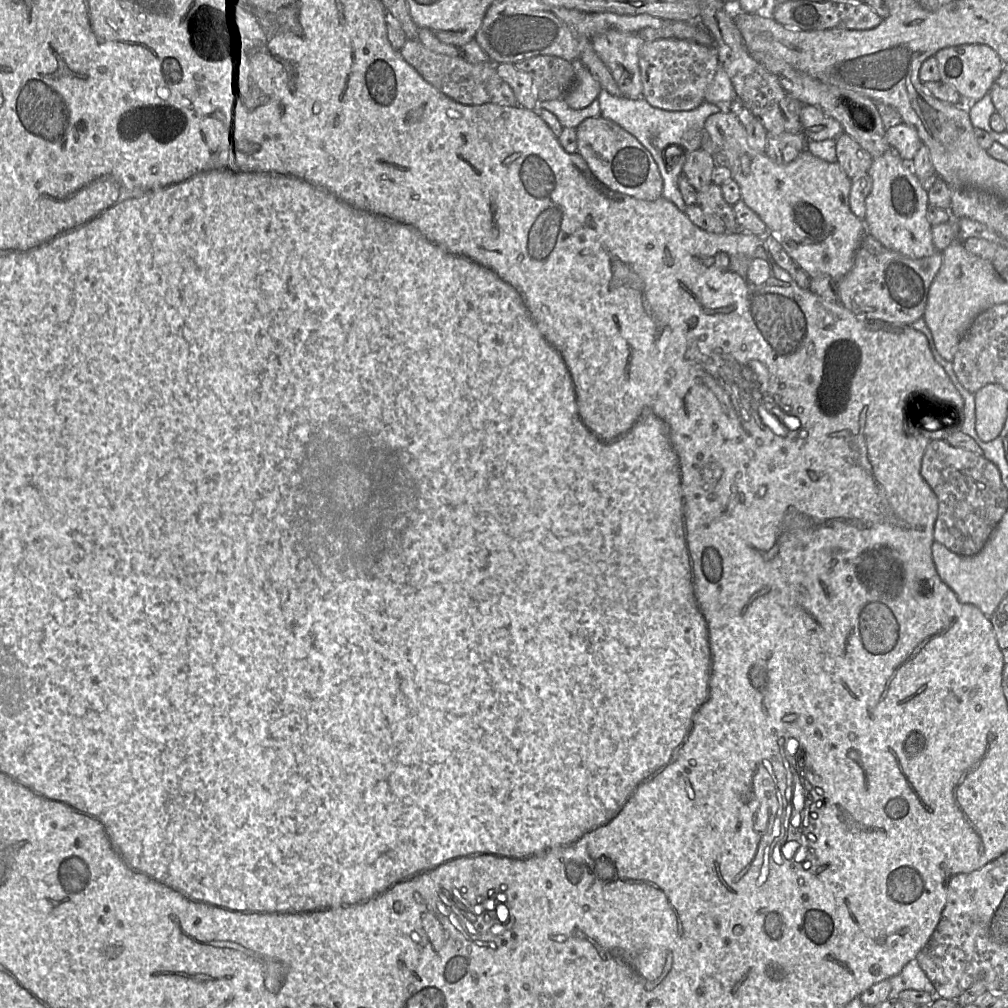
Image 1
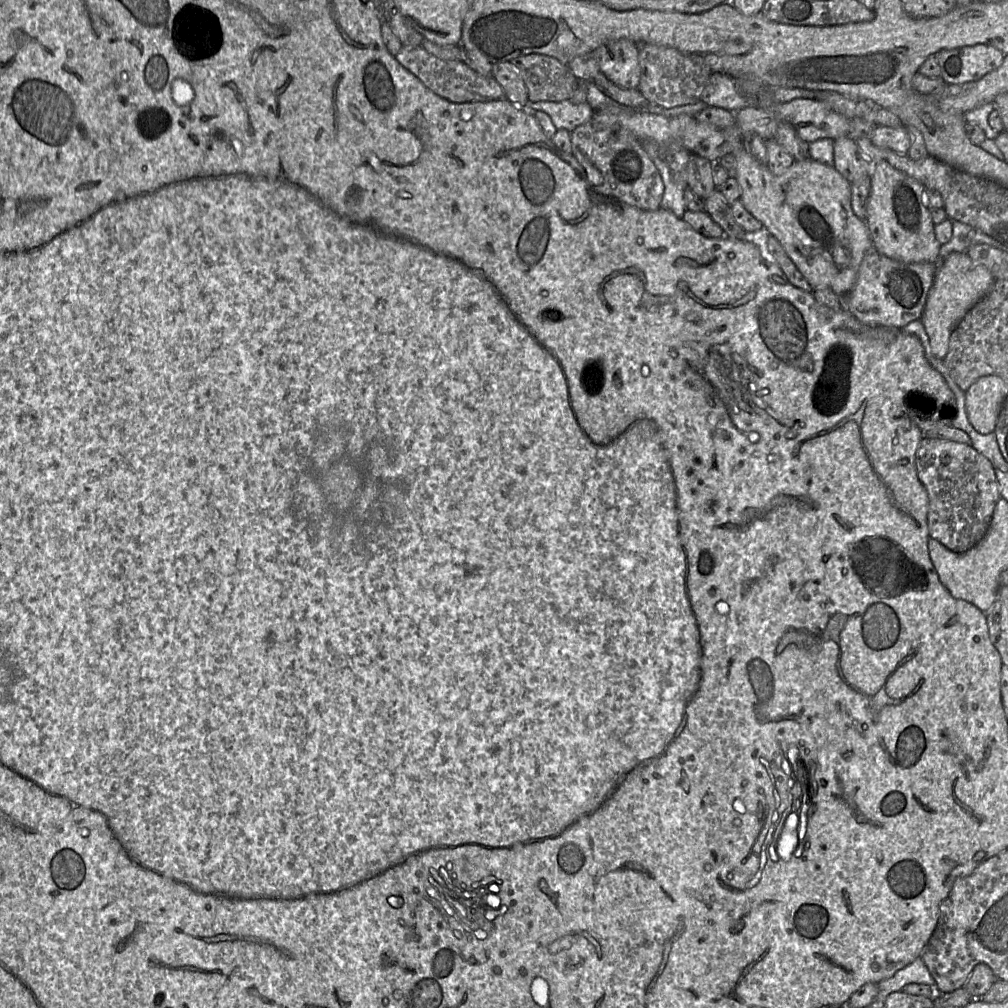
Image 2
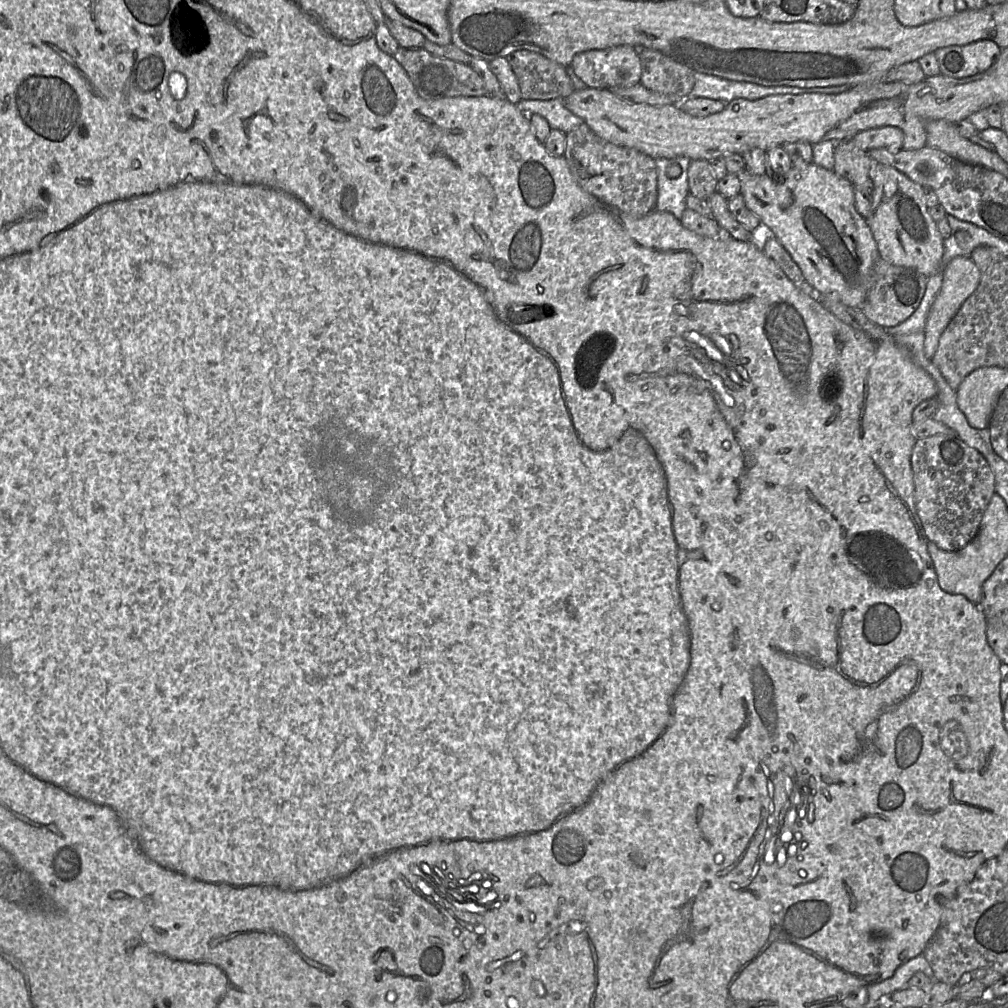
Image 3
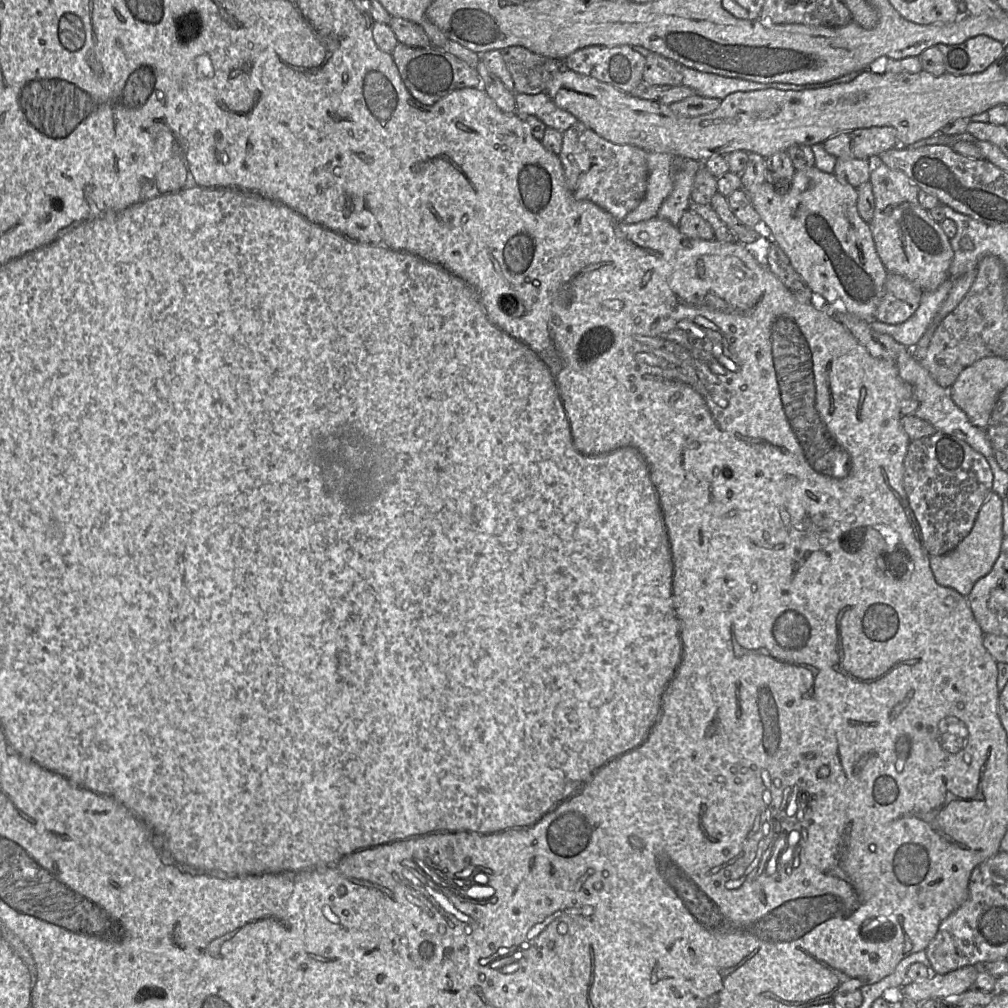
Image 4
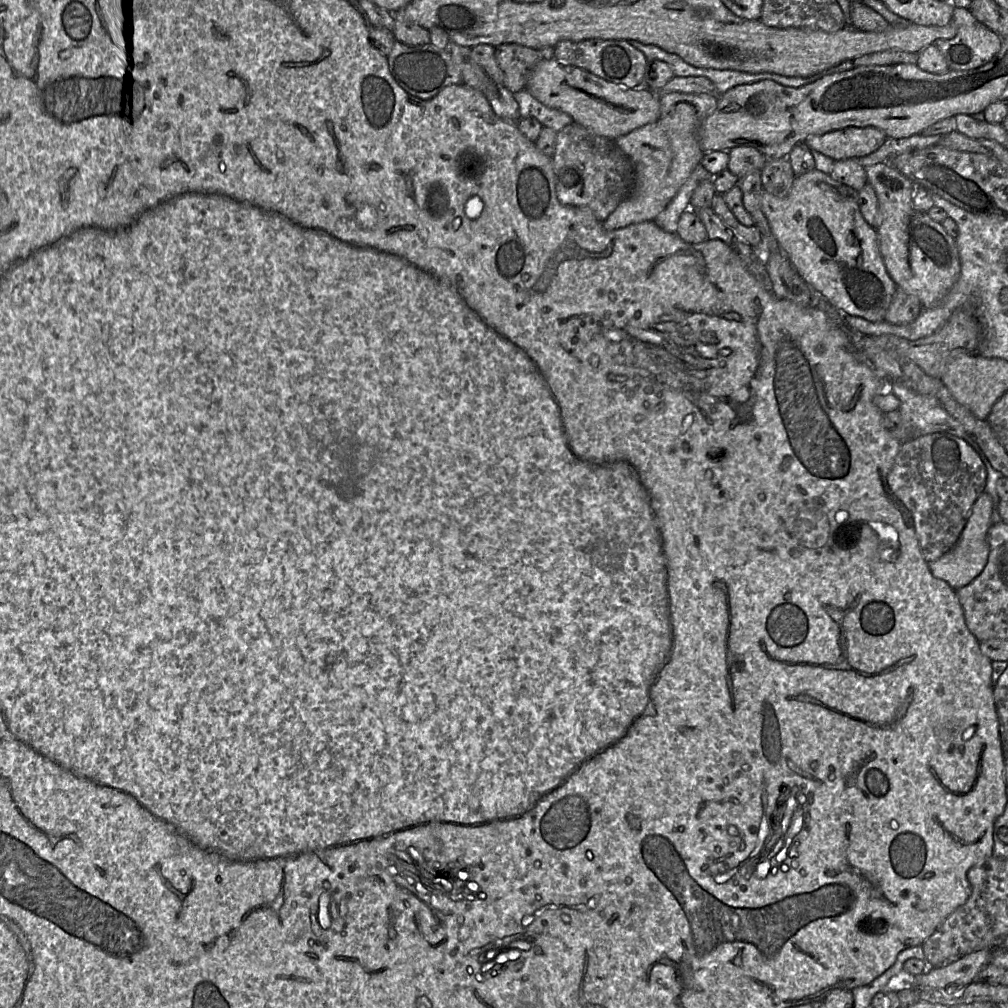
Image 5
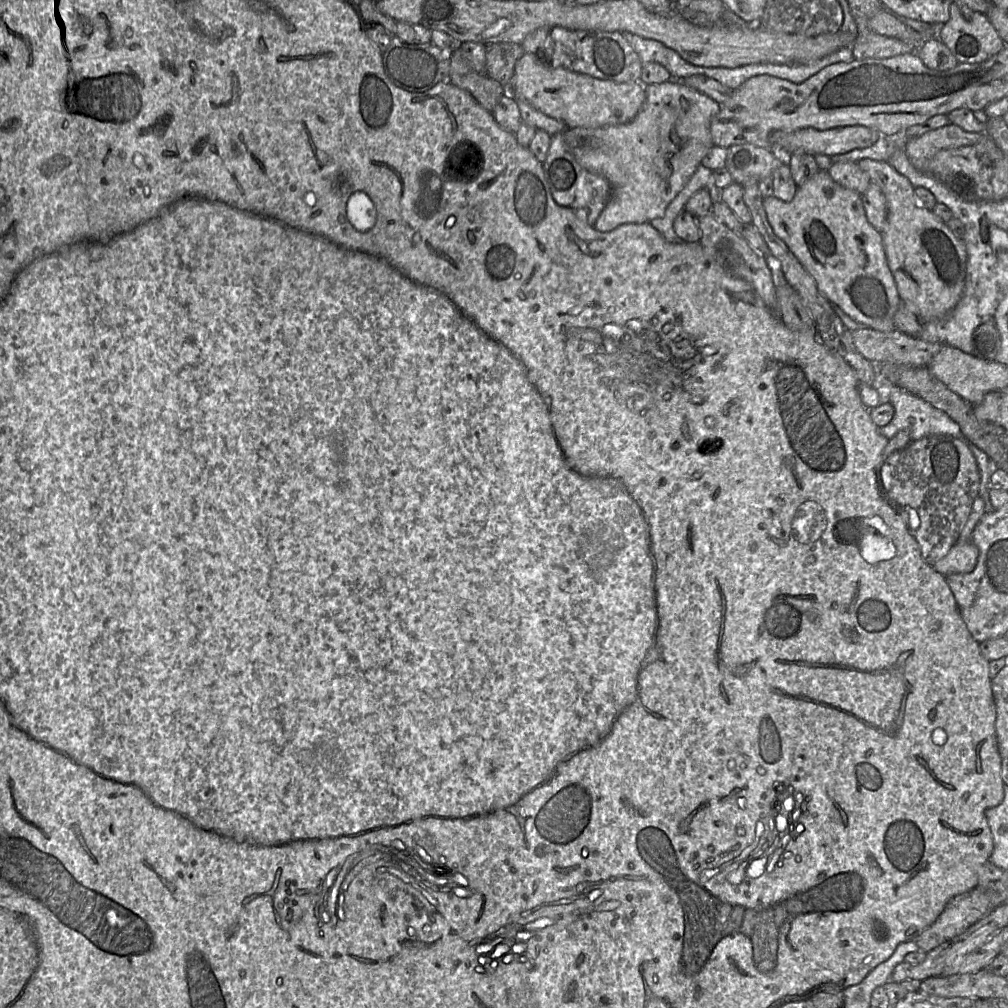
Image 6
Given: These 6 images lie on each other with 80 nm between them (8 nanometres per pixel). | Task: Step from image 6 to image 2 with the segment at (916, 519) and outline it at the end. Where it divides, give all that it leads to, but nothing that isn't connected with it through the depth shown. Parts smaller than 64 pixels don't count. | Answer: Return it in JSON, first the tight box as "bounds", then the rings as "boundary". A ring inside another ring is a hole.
{"bounds":[915,439,1001,552],"boundary":[[[922,439],[916,452],[915,463],[918,478],[929,498],[927,523],[930,538],[952,552],[967,552],[985,536],[996,503],[1001,498],[992,464],[971,445],[940,439]]]}

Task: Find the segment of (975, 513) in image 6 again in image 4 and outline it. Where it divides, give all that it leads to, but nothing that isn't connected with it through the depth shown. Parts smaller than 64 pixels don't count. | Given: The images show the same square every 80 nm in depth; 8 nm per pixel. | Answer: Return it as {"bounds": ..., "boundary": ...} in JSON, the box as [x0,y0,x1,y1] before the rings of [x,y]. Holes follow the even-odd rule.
{"bounds":[929,492,1004,598],"boundary":[[[991,492],[978,512],[971,532],[957,547],[942,556],[929,556],[932,573],[939,585],[952,588],[967,598],[974,584],[991,571],[1001,552],[1004,538],[1002,511],[1002,499]]]}

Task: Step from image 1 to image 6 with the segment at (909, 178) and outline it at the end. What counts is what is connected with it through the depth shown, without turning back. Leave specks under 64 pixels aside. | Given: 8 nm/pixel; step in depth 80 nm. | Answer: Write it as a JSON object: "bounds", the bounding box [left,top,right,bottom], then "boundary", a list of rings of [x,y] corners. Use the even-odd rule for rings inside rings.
{"bounds":[857,159,968,322],"boundary":[[[862,159],[857,163],[869,175],[871,182],[881,188],[887,201],[887,221],[881,235],[888,266],[901,301],[908,304],[924,322],[943,318],[955,308],[964,293],[968,260],[964,240],[955,236],[932,210],[918,203],[910,180],[888,161]]]}

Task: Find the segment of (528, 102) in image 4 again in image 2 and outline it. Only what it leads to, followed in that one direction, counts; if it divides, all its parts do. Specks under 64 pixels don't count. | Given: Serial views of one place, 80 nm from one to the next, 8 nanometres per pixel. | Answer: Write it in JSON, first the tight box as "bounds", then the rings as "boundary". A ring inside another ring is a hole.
{"bounds":[526,99,595,131],"boundary":[[[571,99],[560,102],[529,102],[526,109],[531,112],[543,111],[550,116],[555,127],[574,131],[578,126],[589,122],[595,110],[588,102],[574,103]]]}

